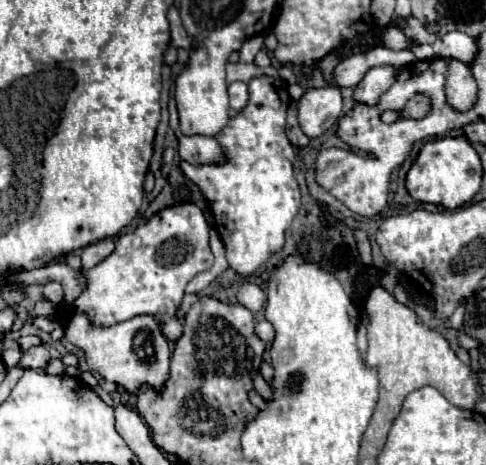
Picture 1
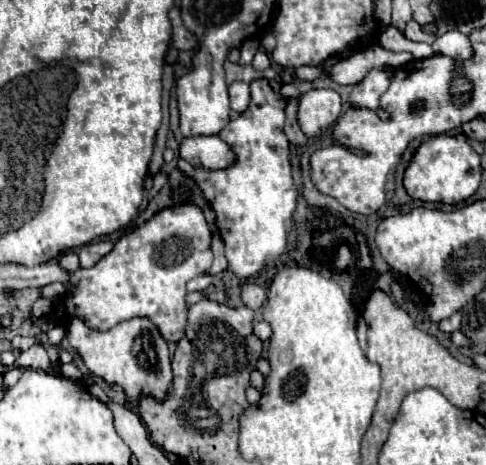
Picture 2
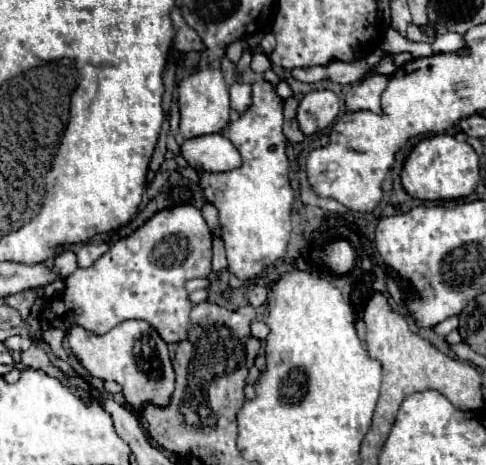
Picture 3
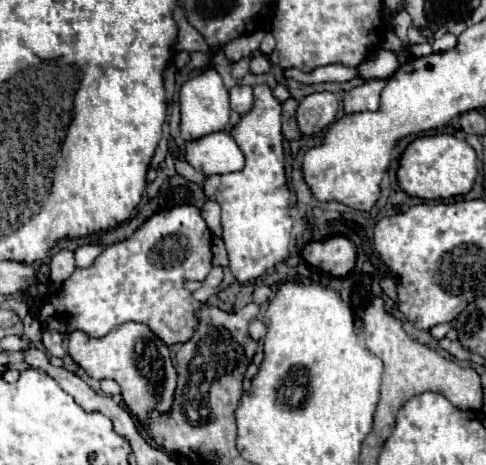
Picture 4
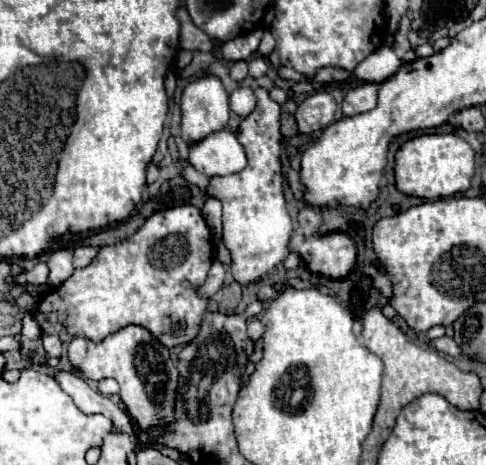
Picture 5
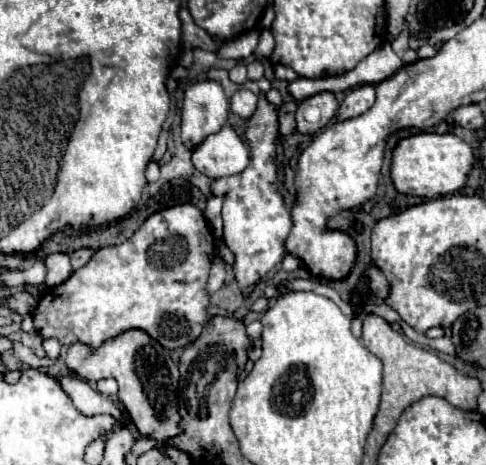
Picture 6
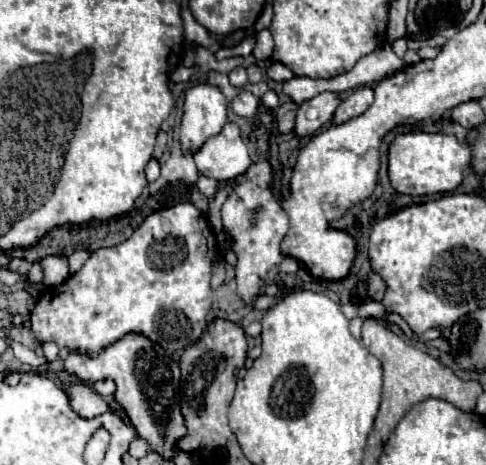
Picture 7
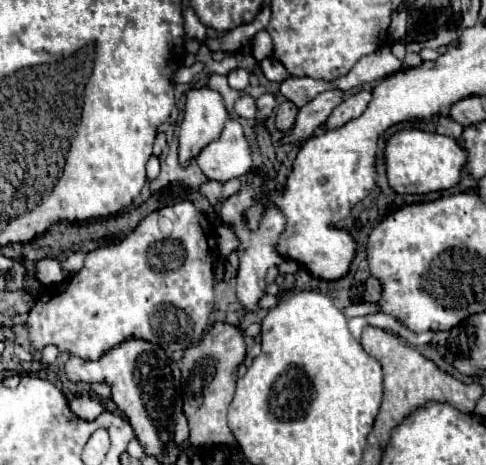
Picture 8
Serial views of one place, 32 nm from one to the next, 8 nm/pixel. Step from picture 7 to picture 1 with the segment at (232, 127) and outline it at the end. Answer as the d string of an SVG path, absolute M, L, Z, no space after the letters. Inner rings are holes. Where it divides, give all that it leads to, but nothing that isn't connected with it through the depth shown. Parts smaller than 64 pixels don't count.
M182 136L178 140L178 154L190 164L210 164L222 160L222 148L210 136Z

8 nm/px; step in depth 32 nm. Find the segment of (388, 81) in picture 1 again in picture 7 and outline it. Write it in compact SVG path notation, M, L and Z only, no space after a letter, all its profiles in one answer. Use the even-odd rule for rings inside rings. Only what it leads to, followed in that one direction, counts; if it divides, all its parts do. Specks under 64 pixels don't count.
M360 86L360 88L352 90L348 94L348 98L344 98L340 102L340 106L336 108L334 118L332 118L332 124L342 124L342 122L346 122L350 118L356 118L356 116L364 114L370 108L372 100L374 100L374 90L372 88Z

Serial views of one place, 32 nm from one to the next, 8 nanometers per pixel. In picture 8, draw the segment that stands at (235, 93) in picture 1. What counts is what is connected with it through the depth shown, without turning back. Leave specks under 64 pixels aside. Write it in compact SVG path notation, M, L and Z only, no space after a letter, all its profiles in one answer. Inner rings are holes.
M242 94L234 104L234 112L242 118L254 118L256 116L256 100L250 94Z

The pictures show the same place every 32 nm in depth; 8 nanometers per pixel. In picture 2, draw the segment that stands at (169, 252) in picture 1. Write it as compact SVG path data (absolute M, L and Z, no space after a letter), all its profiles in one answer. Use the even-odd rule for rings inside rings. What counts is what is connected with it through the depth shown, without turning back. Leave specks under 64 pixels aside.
M194 204L164 208L154 214L144 226L120 236L110 254L96 266L76 270L72 276L74 294L66 296L50 314L60 326L66 326L72 316L84 318L90 328L108 330L118 322L146 316L150 318L164 340L178 342L186 328L186 282L204 274L212 266L210 228L202 210Z

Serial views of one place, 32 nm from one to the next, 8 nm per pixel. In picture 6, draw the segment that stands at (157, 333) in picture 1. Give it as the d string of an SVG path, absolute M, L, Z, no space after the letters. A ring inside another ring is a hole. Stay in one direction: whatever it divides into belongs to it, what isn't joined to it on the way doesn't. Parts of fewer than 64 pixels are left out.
M130 328L128 332L106 340L104 344L100 344L100 348L76 342L68 348L66 364L72 372L86 380L102 380L106 376L114 378L120 386L118 398L126 406L126 412L140 430L140 434L150 436L160 444L166 444L168 438L178 434L180 416L176 408L176 390L180 372L178 366L170 360L168 350L164 350L144 330Z

